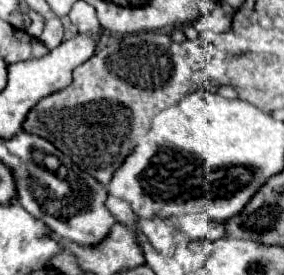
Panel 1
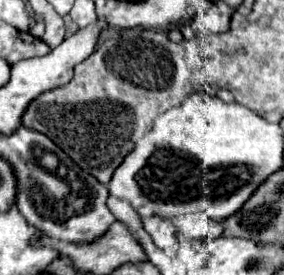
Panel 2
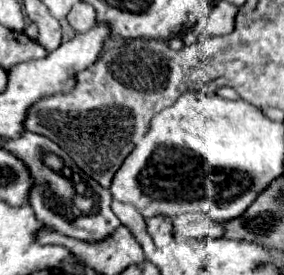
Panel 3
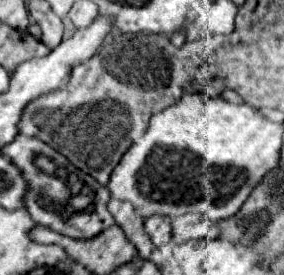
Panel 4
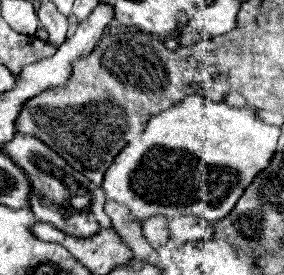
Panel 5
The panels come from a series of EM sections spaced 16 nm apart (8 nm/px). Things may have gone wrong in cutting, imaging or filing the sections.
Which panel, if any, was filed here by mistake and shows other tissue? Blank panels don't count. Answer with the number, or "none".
none

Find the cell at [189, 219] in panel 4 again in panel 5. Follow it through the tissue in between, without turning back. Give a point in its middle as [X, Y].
[186, 230]

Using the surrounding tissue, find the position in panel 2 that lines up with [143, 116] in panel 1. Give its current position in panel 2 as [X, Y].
[146, 117]

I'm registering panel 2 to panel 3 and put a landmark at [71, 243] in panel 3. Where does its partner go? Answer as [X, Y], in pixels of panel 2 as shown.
[61, 245]

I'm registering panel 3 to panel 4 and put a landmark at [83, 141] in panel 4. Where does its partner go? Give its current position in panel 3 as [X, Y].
[88, 145]

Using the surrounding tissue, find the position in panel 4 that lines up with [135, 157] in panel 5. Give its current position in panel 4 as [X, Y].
[139, 156]

